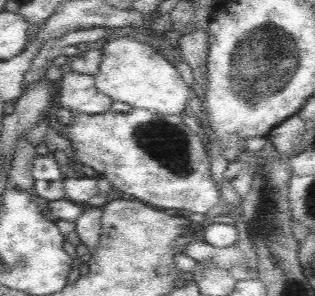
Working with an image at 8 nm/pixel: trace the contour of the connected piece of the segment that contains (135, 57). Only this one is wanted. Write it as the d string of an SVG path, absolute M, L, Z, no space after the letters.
M130 34L118 38L108 38L102 48L103 56L98 71L94 74L94 85L101 94L106 94L111 100L126 102L137 108L147 108L150 112L158 114L177 115L184 111L189 104L189 86L183 81L177 69L154 46L134 38Z

